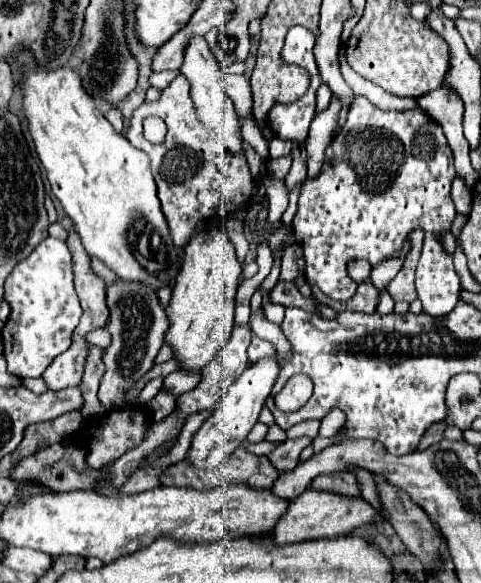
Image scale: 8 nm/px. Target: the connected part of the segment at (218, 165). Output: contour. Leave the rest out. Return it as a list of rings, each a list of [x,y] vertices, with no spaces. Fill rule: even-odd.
[[[177,76],[155,102],[145,102],[133,112],[127,140],[143,150],[151,160],[151,172],[157,182],[159,200],[167,224],[171,228],[173,244],[183,250],[193,236],[193,228],[199,220],[229,214],[239,206],[247,206],[253,190],[253,176],[245,158],[233,158],[225,150],[215,150],[205,134],[201,122],[195,116],[195,106],[189,96],[189,82],[185,76]],[[147,116],[159,116],[167,124],[167,136],[161,144],[151,144],[143,136],[141,122]]]

